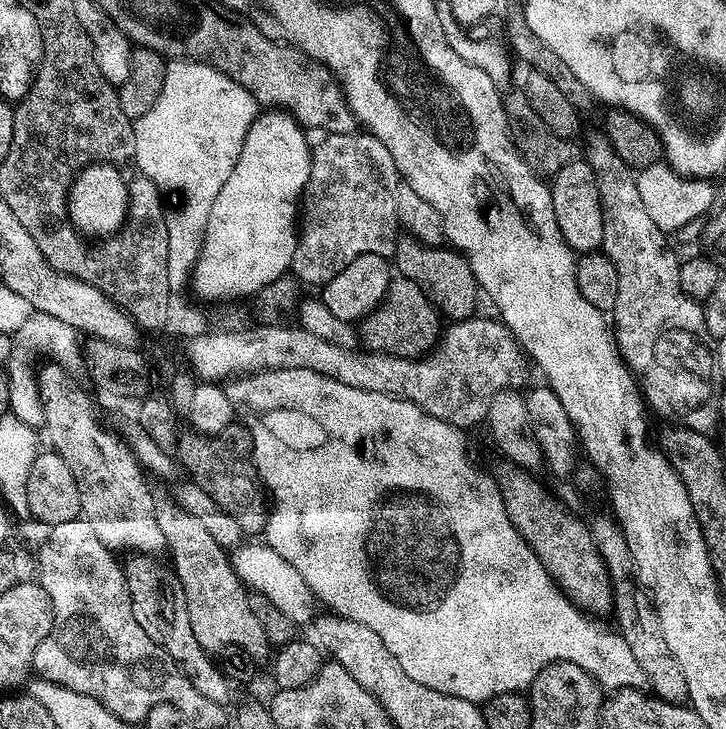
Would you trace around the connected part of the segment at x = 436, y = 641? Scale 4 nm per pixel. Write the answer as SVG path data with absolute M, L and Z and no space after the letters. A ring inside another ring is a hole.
M276 368L273 372L257 372L233 379L226 391L239 423L248 429L252 439L252 459L256 462L259 479L270 493L268 524L262 533L268 547L282 554L282 558L286 558L286 562L290 562L290 566L294 566L294 570L298 570L298 574L306 578L306 586L319 603L321 600L322 603L329 604L332 607L329 609L338 617L357 620L370 626L378 634L378 638L386 642L386 650L390 650L390 654L398 658L398 666L402 666L402 670L410 678L414 678L414 682L422 682L422 686L430 686L430 690L479 705L498 694L523 693L548 663L565 660L592 676L604 690L648 688L646 674L642 674L642 666L638 666L631 651L572 652L572 648L576 648L576 636L568 640L568 636L564 636L564 632L560 632L560 628L552 624L552 620L556 620L556 612L560 612L560 598L564 593L548 577L534 550L530 550L530 546L516 533L515 526L506 514L499 483L495 479L487 480L468 461L468 456L464 453L463 431L426 414L414 402L403 400L400 396L358 390L334 378L314 374L314 370Z

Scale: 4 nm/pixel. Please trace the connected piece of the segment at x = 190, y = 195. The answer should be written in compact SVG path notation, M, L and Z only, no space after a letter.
M195 60L167 61L166 82L162 82L162 94L158 94L158 102L153 108L142 114L134 122L134 146L136 155L134 164L152 184L157 184L168 195L166 203L166 234L168 235L168 267L191 269L200 253L204 241L206 218L210 218L210 206L214 206L214 198L218 198L218 190L222 190L226 178L230 178L230 170L234 170L234 162L242 154L242 142L246 142L246 134L258 115L256 100L238 82L231 80L209 64L197 64Z

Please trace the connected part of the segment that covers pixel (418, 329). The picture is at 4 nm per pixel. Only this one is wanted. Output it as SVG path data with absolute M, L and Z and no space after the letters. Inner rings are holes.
M396 274L391 277L384 299L359 321L358 340L370 352L420 358L433 351L442 332L440 323L441 317L426 298L426 294L422 294L422 290L418 290L418 286L410 282L410 278Z

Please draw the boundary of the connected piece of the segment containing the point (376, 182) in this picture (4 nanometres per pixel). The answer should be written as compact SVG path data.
M364 130L346 134L325 135L320 145L311 149L308 181L304 186L302 207L298 212L298 235L290 269L301 285L328 283L360 254L380 254L395 257L398 233L401 231L398 214L394 210L394 190L398 173L390 150L378 138Z

